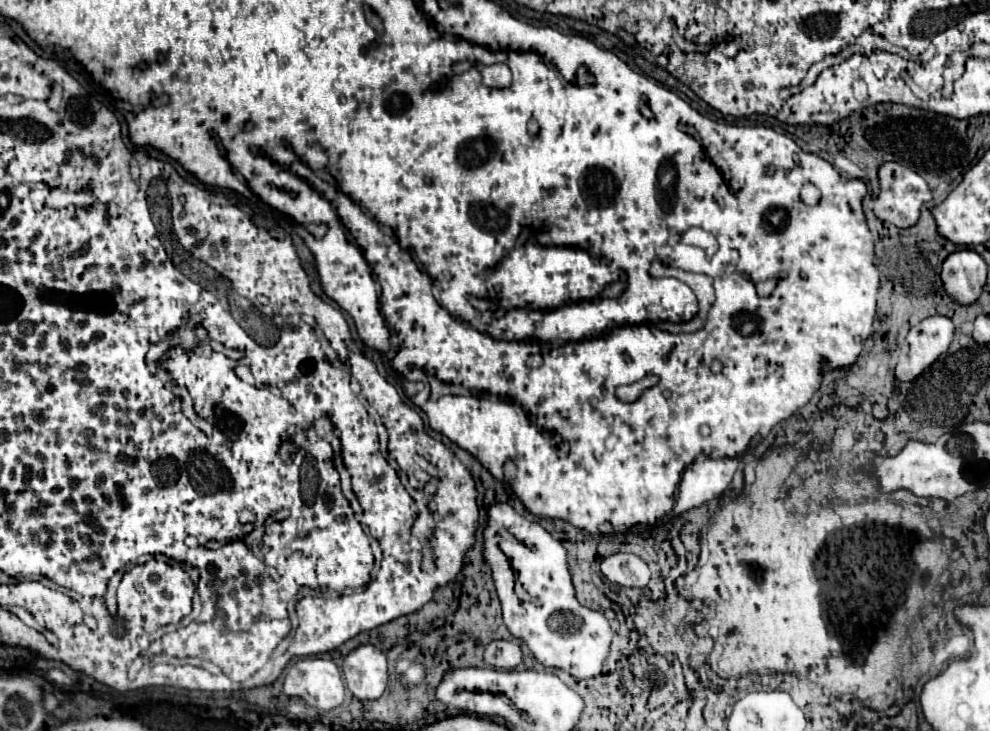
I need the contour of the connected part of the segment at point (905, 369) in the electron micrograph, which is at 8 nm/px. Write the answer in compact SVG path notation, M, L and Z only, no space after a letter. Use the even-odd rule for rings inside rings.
M927 317L919 325L911 327L901 347L901 355L895 368L895 377L899 381L915 379L923 369L937 361L941 353L947 351L953 341L953 323L943 317Z

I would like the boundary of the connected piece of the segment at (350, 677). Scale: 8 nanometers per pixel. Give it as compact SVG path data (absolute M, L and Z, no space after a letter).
M359 645L342 661L341 679L357 699L379 699L388 686L387 659L375 645Z

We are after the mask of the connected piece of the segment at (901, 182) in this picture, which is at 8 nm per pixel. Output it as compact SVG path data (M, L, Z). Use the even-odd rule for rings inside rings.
M887 161L879 167L877 171L877 177L879 177L879 197L875 199L873 203L873 213L883 219L883 221L889 221L897 227L911 227L917 217L919 217L919 209L925 201L931 199L931 191L925 183L923 177L919 177L915 171L911 171L909 167L905 165L897 165L895 161Z

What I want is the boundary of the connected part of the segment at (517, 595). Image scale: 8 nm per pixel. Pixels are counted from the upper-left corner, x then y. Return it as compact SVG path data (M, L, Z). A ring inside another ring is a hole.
M507 503L489 507L483 541L483 559L491 569L503 605L503 621L511 635L525 641L535 659L545 667L563 669L573 677L597 675L609 651L611 627L599 611L587 609L577 601L563 543L551 537L539 523L519 515ZM487 539L499 539L501 549L509 545L509 549L505 549L509 557L493 555L493 541ZM555 613L557 623L549 623Z

